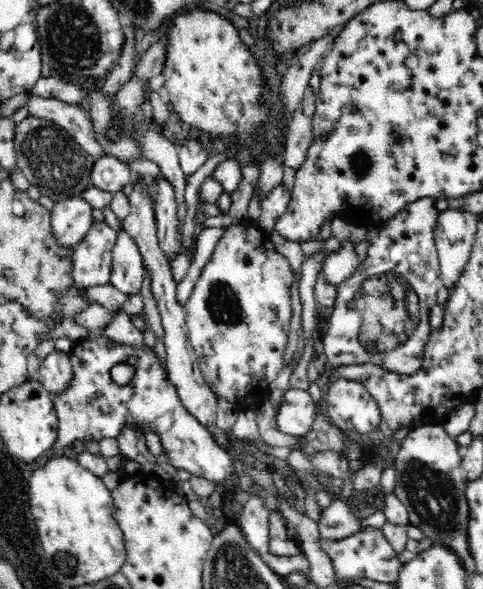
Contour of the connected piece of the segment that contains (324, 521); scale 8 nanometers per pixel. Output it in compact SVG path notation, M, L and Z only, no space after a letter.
M345 499L333 500L329 507L322 511L318 521L318 531L322 539L341 541L361 529L359 517L355 517Z

